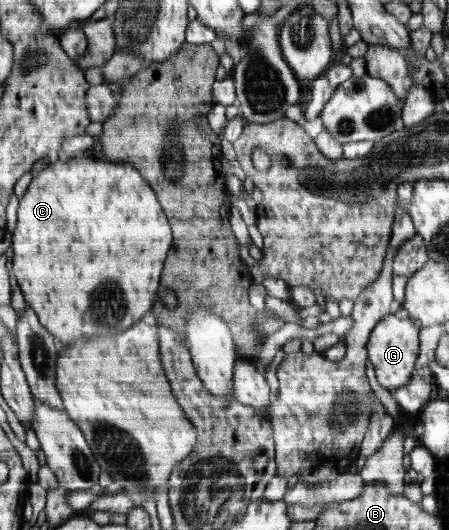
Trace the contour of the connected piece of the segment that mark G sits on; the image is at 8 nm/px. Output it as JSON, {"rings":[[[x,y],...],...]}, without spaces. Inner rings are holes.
{"rings":[[[390,313],[384,316],[370,333],[369,340],[369,358],[374,370],[378,383],[391,392],[408,385],[408,380],[414,370],[414,362],[418,356],[418,328],[416,321],[408,320],[408,316],[394,316]]]}

